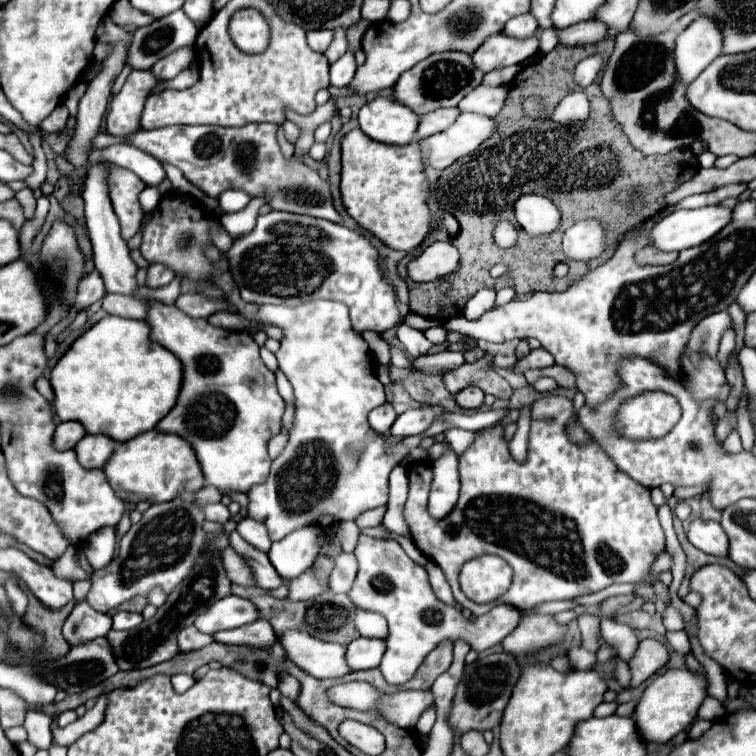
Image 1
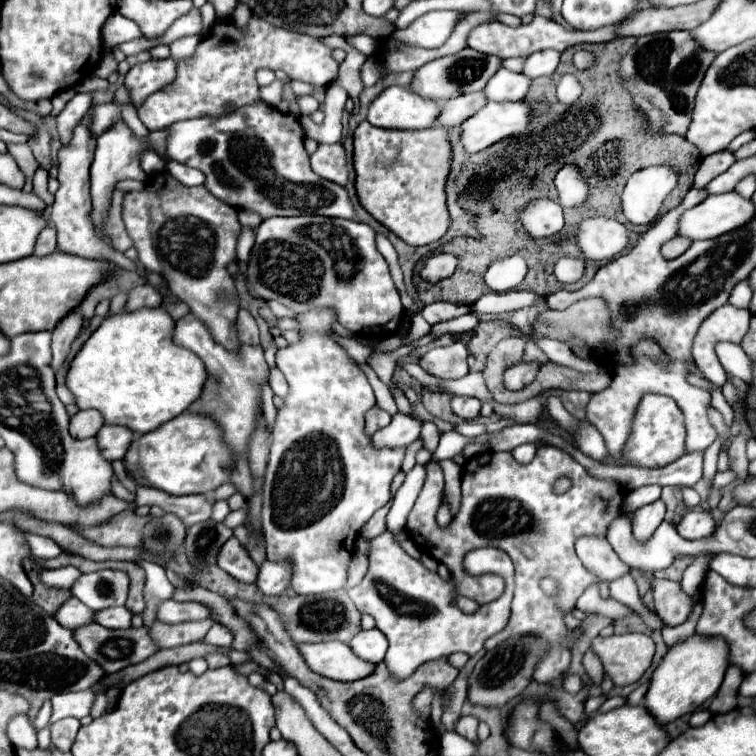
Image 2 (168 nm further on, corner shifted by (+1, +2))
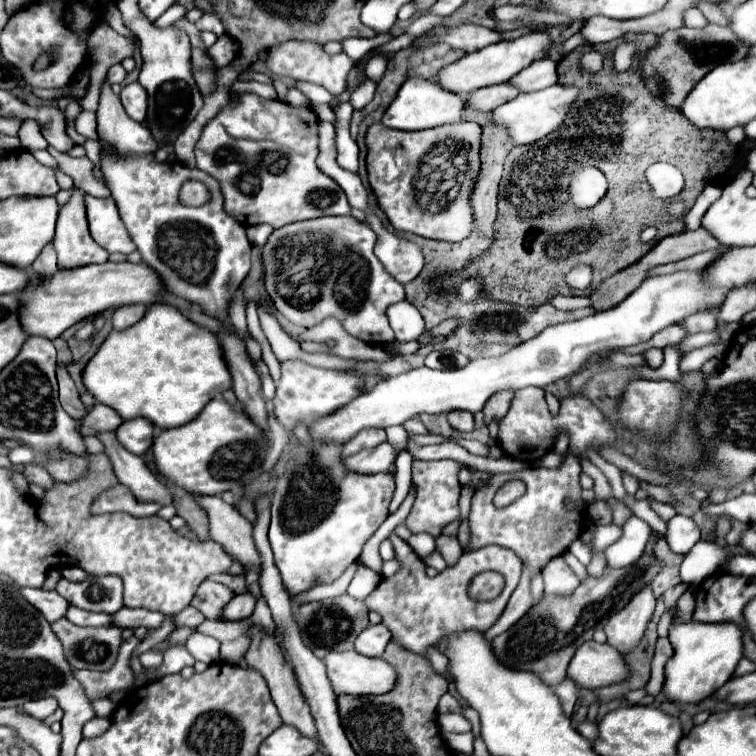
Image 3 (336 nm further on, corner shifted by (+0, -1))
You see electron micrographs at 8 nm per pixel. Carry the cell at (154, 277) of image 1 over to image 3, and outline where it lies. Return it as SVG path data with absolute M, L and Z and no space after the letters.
M132 303L132 305L122 305L114 311L114 317L112 317L112 323L114 323L114 329L126 329L130 325L134 325L136 321L142 319L146 311L146 305L144 303Z

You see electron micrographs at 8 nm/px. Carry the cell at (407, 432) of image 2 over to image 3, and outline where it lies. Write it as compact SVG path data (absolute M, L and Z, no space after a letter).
M384 441L378 447L364 449L364 451L356 453L356 455L350 455L346 459L346 467L350 471L356 471L356 473L380 473L380 471L388 471L398 453L400 453L398 447L394 447L390 441Z

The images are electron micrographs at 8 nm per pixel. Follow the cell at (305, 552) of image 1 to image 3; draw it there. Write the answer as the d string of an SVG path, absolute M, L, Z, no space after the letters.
M246 591L242 595L236 595L224 609L224 619L226 621L240 621L240 619L246 619L254 613L254 607L256 607L256 597Z

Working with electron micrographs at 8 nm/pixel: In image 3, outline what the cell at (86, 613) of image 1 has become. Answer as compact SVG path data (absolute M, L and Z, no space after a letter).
M20 589L20 593L32 603L36 605L36 609L40 609L40 613L44 613L44 617L54 623L58 619L62 619L70 607L70 603L58 595L56 591L52 593L42 593L42 589Z

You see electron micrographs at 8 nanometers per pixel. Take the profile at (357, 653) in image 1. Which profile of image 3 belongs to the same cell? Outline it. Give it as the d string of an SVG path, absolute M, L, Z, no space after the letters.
M382 623L370 625L358 635L358 639L354 641L354 649L366 657L382 657L386 645L390 643L390 637L392 635Z

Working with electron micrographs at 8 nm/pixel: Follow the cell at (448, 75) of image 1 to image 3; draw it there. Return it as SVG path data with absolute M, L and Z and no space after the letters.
M530 33L524 35L520 39L514 41L500 41L496 45L488 45L480 51L468 53L464 57L460 57L458 61L446 65L440 69L438 73L438 85L450 93L460 93L460 95L468 95L480 87L488 87L488 85L496 85L496 83L506 83L508 79L512 79L520 69L528 67L532 61L546 57L550 47L548 35L546 33Z

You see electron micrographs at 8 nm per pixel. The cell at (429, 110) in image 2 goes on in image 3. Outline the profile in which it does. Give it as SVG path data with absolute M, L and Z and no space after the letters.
M410 77L406 83L400 87L396 99L390 103L386 113L382 115L382 125L390 129L404 129L404 131L420 131L420 129L432 129L440 127L446 123L456 123L462 119L462 109L464 101L456 93L448 93L440 89L434 81L422 79L422 77Z

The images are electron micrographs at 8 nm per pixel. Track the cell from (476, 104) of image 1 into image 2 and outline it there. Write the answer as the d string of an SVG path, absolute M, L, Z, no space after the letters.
M501 68L485 86L485 94L489 100L503 102L503 100L523 100L529 92L531 78L519 72L511 72L507 68Z

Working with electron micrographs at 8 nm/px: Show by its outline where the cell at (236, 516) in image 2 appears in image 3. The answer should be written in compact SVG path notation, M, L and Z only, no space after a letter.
M200 497L210 517L212 541L220 543L226 553L240 561L246 569L258 569L260 557L252 541L252 523L236 513L234 505L224 503L220 497Z

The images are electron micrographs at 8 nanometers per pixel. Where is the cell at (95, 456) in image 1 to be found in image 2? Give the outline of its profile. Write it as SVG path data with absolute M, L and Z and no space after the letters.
M103 426L103 430L97 434L99 450L109 462L123 460L133 438L133 430L127 430L125 426Z

